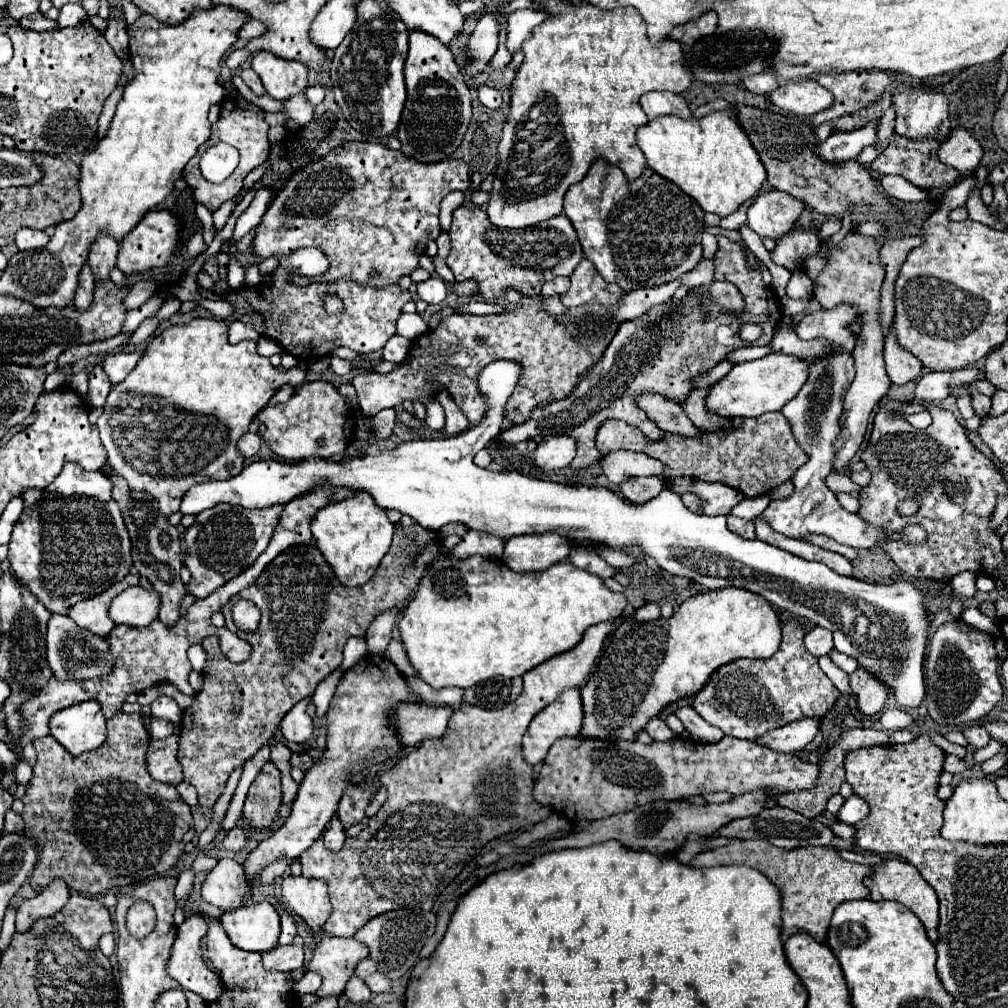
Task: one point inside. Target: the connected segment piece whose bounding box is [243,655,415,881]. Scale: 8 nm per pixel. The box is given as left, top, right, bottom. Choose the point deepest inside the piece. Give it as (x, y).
(358, 736)

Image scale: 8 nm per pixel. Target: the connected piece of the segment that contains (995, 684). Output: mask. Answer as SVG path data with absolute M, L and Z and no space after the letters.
M949 621L931 637L925 657L927 711L939 725L965 725L985 717L1003 695L997 675L997 655L993 635L979 631L963 621Z

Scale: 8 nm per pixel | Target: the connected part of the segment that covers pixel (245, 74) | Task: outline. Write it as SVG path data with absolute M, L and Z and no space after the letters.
M251 67L241 69L239 75L241 75L241 79L249 85L249 89L251 89L255 95L263 95L263 93L265 93L265 91L263 91L263 83L259 83L259 75L257 75Z

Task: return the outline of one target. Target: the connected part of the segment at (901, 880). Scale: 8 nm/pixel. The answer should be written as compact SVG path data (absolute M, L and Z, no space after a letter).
M887 859L881 865L873 867L873 875L869 875L865 879L867 889L871 891L871 899L873 901L885 901L885 899L893 899L903 903L905 907L909 907L923 923L923 927L927 929L927 937L937 943L937 923L939 923L939 903L937 903L937 895L935 889L919 875L919 871L915 871L915 867L903 859Z

